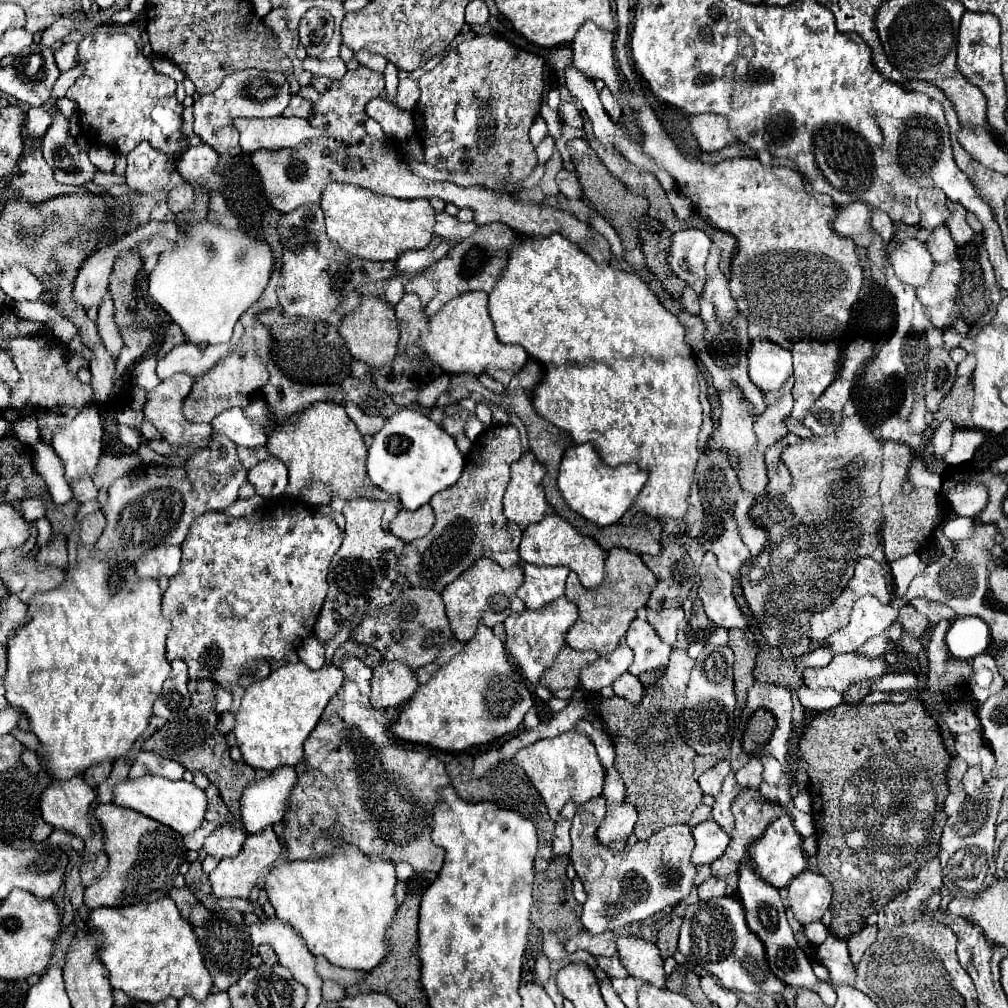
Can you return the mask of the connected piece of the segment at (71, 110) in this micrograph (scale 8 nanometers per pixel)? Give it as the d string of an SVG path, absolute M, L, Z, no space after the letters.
M62 97L57 100L57 108L60 112L62 112L62 114L64 114L64 116L68 118L71 115L77 116L78 114L78 105L67 97Z

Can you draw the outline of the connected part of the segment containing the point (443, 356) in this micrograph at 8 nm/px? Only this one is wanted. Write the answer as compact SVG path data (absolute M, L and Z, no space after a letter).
M478 290L464 292L444 304L442 310L430 318L430 324L420 338L420 346L448 374L488 374L502 384L508 384L528 360L522 346L502 344L496 338L494 322L488 314L488 294Z

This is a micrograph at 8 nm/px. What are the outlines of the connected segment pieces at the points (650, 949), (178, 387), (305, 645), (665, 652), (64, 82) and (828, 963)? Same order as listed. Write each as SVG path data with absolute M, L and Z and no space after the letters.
M618 936L616 944L620 960L630 976L640 978L656 988L664 988L664 966L654 942L634 936Z
M176 374L174 378L160 382L154 390L148 392L148 400L144 404L144 416L156 426L156 430L164 436L166 442L176 444L176 446L190 444L190 452L196 452L196 448L200 448L200 444L210 438L212 426L210 424L188 422L184 418L184 414L182 414L182 402L184 402L186 394L190 392L190 388L192 388L192 378L188 374Z
M308 636L302 642L302 646L298 648L298 656L312 670L320 670L324 666L324 646L318 642L316 636Z
M640 609L636 618L630 622L626 642L634 650L634 662L628 668L630 674L640 676L646 670L664 668L668 664L672 648L666 642L662 642L654 628L648 624L646 609Z
M76 66L64 74L60 74L60 78L56 80L56 86L54 86L54 100L60 98L60 96L66 96L68 88L76 82L76 78L80 78L80 74L84 74L84 66Z
M830 934L816 950L816 958L820 964L824 964L830 972L832 984L848 984L854 986L856 982L856 968L850 962L846 940L836 938Z

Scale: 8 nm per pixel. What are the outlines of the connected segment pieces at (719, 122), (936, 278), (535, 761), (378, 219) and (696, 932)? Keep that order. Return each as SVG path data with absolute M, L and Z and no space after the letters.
M692 114L688 116L688 124L704 152L716 152L738 140L730 132L726 118L718 114Z
M948 260L942 264L934 264L930 282L924 288L918 288L918 298L924 304L942 304L952 302L958 298L960 282L964 282L962 276L962 264L960 260Z
M576 730L526 746L516 752L514 760L528 774L530 782L544 798L544 804L548 810L560 810L568 800L576 804L584 804L590 798L596 798L598 794L602 794L606 772L596 756L596 750L590 738Z
M374 192L322 194L326 232L344 252L364 260L396 260L406 250L422 250L434 234L434 208L428 200L400 200Z
M722 896L708 902L698 900L696 904L690 904L680 928L678 950L686 956L688 962L702 966L710 974L714 974L728 990L746 994L778 994L786 988L786 984L780 982L768 968L764 944L746 926L744 906L738 898Z

